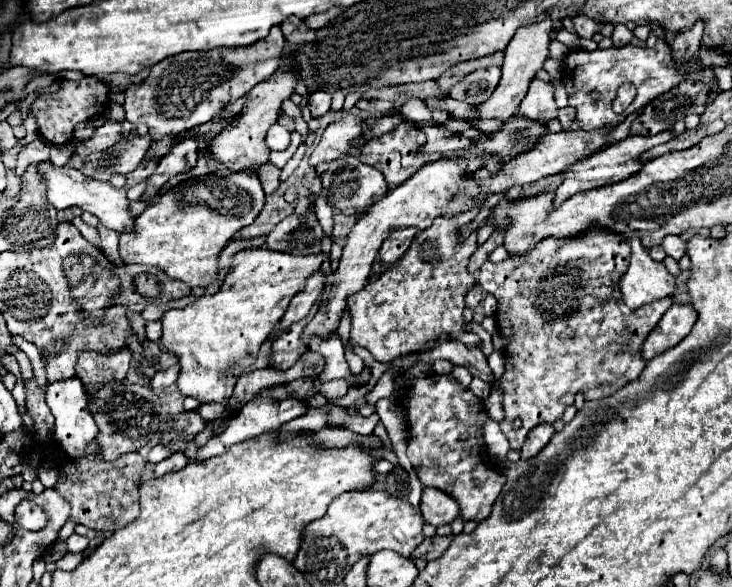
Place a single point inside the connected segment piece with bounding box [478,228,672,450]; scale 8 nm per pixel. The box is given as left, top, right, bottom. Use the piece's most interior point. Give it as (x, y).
(544, 371)

